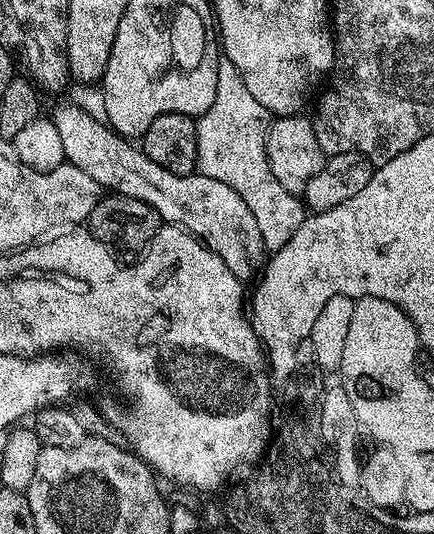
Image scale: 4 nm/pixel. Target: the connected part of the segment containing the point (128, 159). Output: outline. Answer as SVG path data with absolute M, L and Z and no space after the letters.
M65 105L59 112L54 112L53 118L57 125L57 133L61 133L66 162L81 169L81 173L89 173L89 177L93 177L93 181L97 181L100 188L145 201L159 214L164 224L184 228L196 239L206 243L208 249L217 253L217 257L221 257L225 265L229 265L229 273L236 275L240 281L248 281L247 279L251 278L254 280L260 274L265 263L261 229L257 229L257 220L253 218L253 213L249 213L249 205L245 205L245 201L241 201L241 197L233 189L229 189L229 185L213 181L213 177L205 177L198 173L178 175L169 173L169 169L161 169L157 161L149 161L145 152L136 144L134 147L130 138L119 135L104 120L94 119L89 113L82 112L75 106Z

